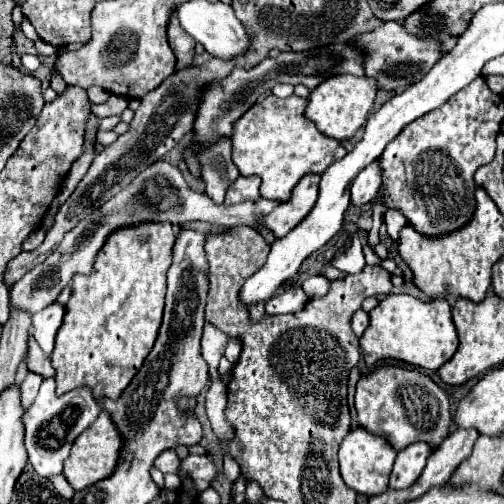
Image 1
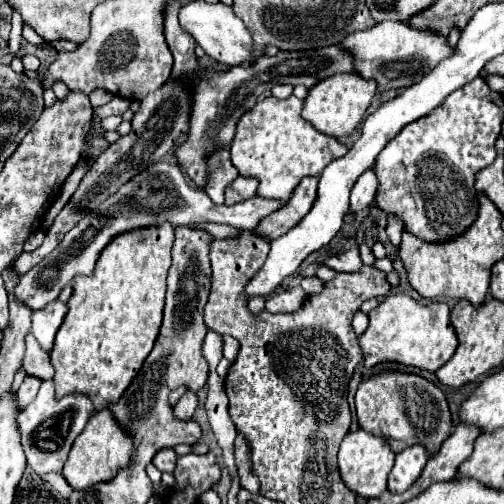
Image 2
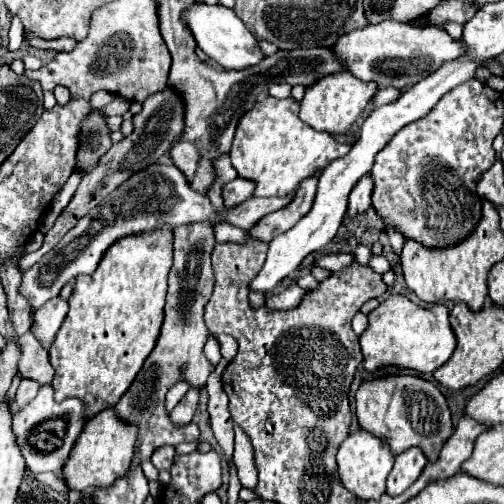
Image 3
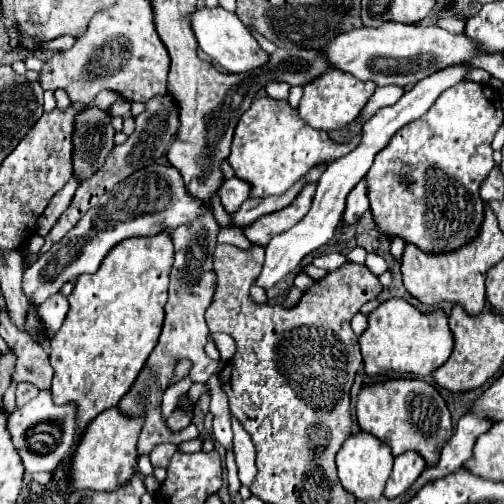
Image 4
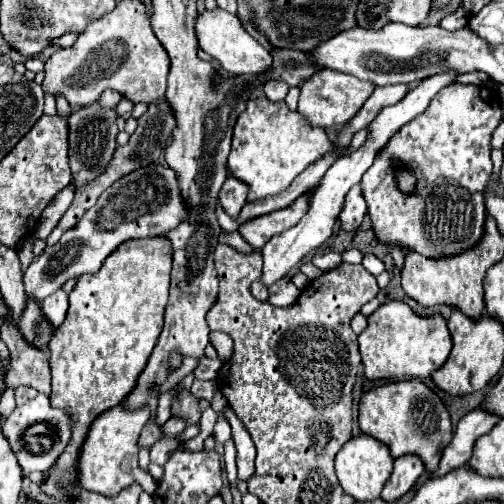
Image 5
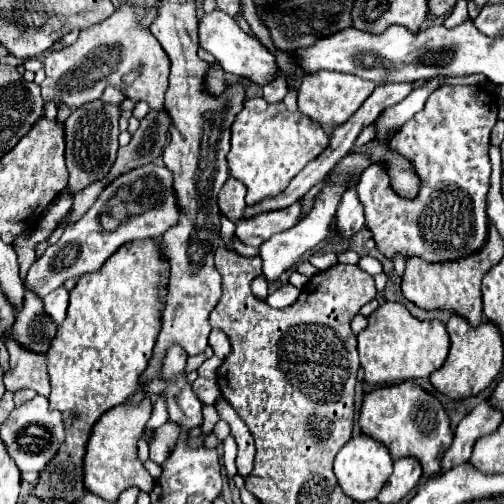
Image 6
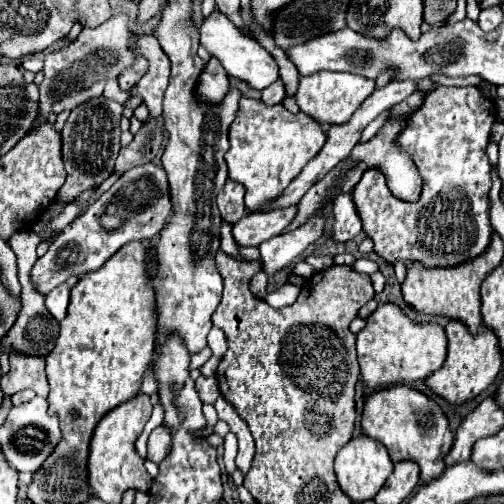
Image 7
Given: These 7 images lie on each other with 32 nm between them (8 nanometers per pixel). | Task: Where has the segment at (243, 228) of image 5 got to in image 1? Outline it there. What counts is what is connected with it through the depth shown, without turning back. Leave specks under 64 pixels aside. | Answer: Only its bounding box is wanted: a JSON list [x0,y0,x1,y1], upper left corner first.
[262,174,320,238]

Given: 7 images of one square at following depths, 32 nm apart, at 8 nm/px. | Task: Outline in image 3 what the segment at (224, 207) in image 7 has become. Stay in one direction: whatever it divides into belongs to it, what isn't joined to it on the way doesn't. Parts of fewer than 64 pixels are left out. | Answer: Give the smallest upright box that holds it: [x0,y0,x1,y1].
[222,178,254,208]

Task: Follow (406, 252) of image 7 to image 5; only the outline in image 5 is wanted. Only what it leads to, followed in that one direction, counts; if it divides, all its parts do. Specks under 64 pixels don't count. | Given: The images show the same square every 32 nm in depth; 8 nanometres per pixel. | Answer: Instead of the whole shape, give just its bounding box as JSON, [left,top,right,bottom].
[360,84,500,260]

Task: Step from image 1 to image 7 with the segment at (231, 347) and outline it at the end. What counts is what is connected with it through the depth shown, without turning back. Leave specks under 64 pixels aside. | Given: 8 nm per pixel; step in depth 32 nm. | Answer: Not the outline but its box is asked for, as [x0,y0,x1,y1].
[208,326,228,358]

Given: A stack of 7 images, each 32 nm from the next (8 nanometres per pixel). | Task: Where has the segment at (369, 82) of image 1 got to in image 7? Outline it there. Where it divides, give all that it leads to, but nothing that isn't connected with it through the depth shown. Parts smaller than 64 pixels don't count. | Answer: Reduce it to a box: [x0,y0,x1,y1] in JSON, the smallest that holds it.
[296,72,374,124]

